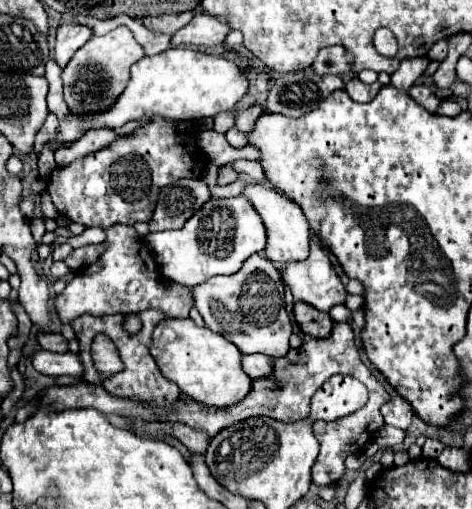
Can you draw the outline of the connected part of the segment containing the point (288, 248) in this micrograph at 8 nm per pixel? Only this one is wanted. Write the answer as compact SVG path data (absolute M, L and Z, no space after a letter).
M250 183L244 187L244 191L240 193L242 197L246 197L252 207L256 209L256 213L260 215L264 227L266 227L266 249L264 255L270 261L282 261L282 263L290 263L290 261L302 261L308 257L308 243L310 243L310 227L308 221L302 213L302 209L290 201L284 193L272 189L268 183Z

